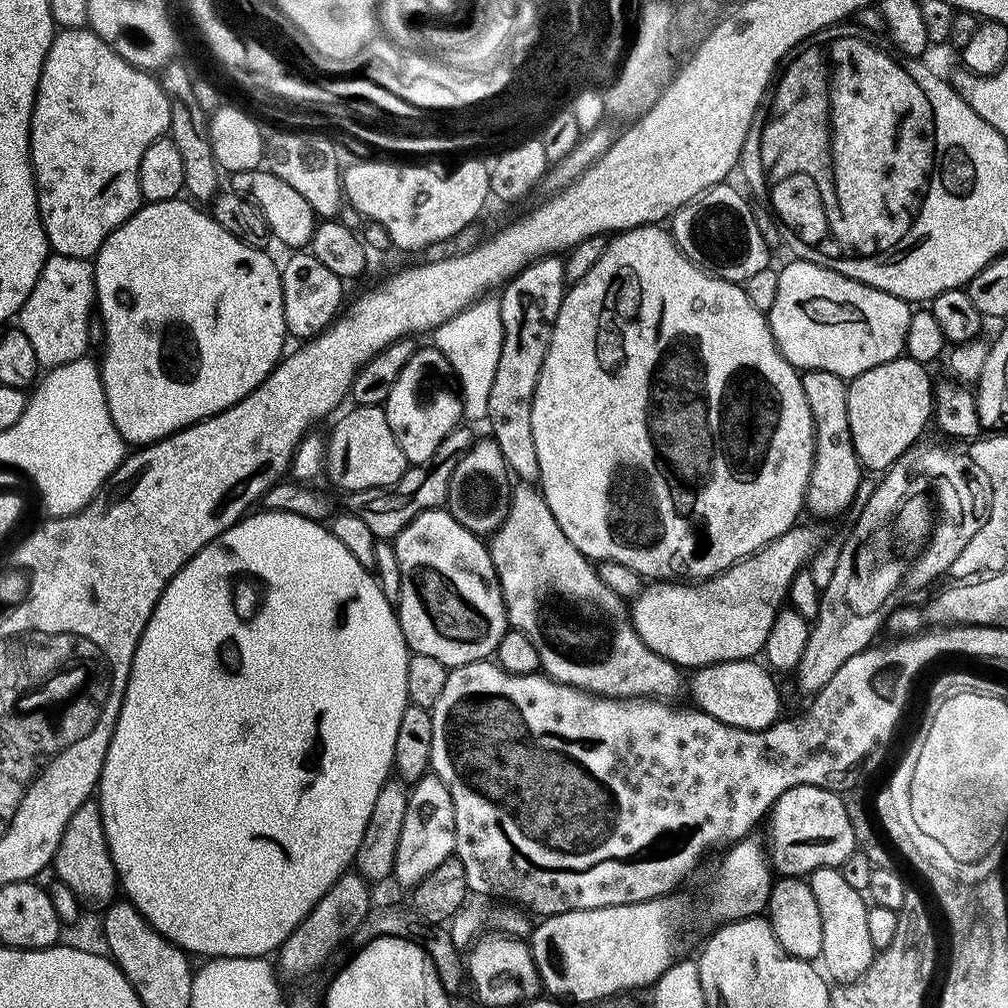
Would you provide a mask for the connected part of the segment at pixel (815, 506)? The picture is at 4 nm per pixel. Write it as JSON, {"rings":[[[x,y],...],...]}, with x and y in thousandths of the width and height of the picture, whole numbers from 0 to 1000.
{"rings":[[[798,369],[796,376],[800,387],[800,399],[804,399],[804,411],[810,424],[810,448],[806,452],[806,469],[802,475],[801,505],[815,512],[829,510],[839,505],[848,494],[853,482],[855,465],[847,450],[847,438],[843,435],[843,415],[839,407],[841,382],[838,374],[822,369]]]}

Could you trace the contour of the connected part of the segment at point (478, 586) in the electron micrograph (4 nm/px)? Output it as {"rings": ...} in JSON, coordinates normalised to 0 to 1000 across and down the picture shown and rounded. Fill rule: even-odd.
{"rings":[[[439,503],[428,504],[419,510],[415,510],[410,514],[398,528],[391,533],[393,540],[393,563],[397,566],[397,599],[395,595],[395,610],[397,612],[397,620],[401,626],[401,632],[405,638],[406,644],[412,649],[423,649],[427,653],[435,653],[435,657],[438,657],[446,665],[465,659],[471,655],[483,655],[493,646],[495,639],[499,635],[501,627],[506,623],[506,608],[501,603],[500,587],[496,583],[496,575],[488,561],[488,549],[485,541],[481,539],[472,529],[462,526],[462,522],[458,522],[449,514],[448,509]]]}

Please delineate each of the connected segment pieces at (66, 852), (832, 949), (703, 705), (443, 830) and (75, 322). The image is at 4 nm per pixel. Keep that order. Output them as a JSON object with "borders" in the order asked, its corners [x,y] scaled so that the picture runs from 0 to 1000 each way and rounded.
{"borders":[[[[94,793],[85,795],[81,800],[77,800],[77,804],[73,804],[73,812],[69,812],[62,827],[62,835],[58,835],[54,862],[57,874],[69,879],[69,883],[73,883],[77,895],[84,902],[106,903],[116,892],[115,860],[109,847],[99,800]]],[[[813,861],[800,870],[804,883],[812,895],[812,908],[815,911],[815,942],[813,952],[818,965],[830,977],[843,975],[857,968],[871,947],[859,916],[863,897],[858,886],[847,883],[839,875],[834,862]]],[[[749,654],[712,656],[710,659],[691,663],[686,668],[687,675],[690,678],[689,701],[693,705],[704,708],[712,716],[720,716],[729,722],[744,724],[745,726],[756,726],[758,723],[769,718],[775,713],[774,687],[770,684],[771,672],[757,658],[749,659]]],[[[422,768],[408,779],[403,800],[403,812],[399,815],[399,831],[395,831],[395,847],[391,873],[402,877],[405,883],[412,881],[427,863],[449,852],[452,844],[452,820],[450,819],[450,796],[442,776],[432,768]]],[[[51,251],[34,288],[16,313],[17,322],[29,335],[43,368],[67,361],[86,350],[89,313],[93,312],[94,302],[94,263],[88,257]]]]}

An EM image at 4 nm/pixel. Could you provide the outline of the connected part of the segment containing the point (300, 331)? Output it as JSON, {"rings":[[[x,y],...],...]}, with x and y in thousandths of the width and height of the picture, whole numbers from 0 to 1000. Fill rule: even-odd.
{"rings":[[[294,248],[287,254],[290,255],[278,266],[282,323],[287,334],[295,333],[295,338],[305,339],[318,329],[324,329],[334,316],[342,301],[342,279],[335,272],[331,272],[331,268],[319,264],[319,260],[315,260],[315,256],[312,256],[309,249]]]}

